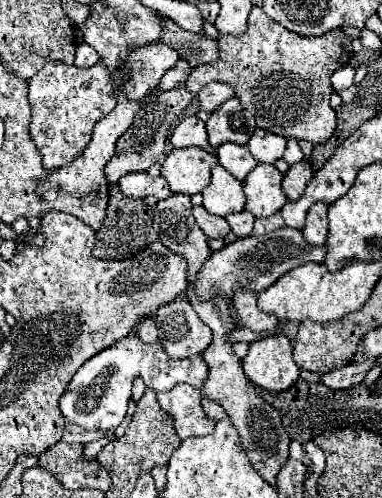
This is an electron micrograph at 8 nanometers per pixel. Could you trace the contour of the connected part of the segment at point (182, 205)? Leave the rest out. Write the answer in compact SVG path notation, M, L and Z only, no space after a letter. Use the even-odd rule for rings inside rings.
M171 195L165 201L159 201L159 205L153 207L153 221L157 225L157 233L159 233L159 241L163 245L167 245L171 251L183 255L187 259L189 265L189 283L193 281L193 277L197 275L197 271L201 269L201 265L205 263L205 259L209 257L211 249L207 247L207 237L205 233L199 229L199 225L195 223L193 215L191 215L191 197L189 195Z

